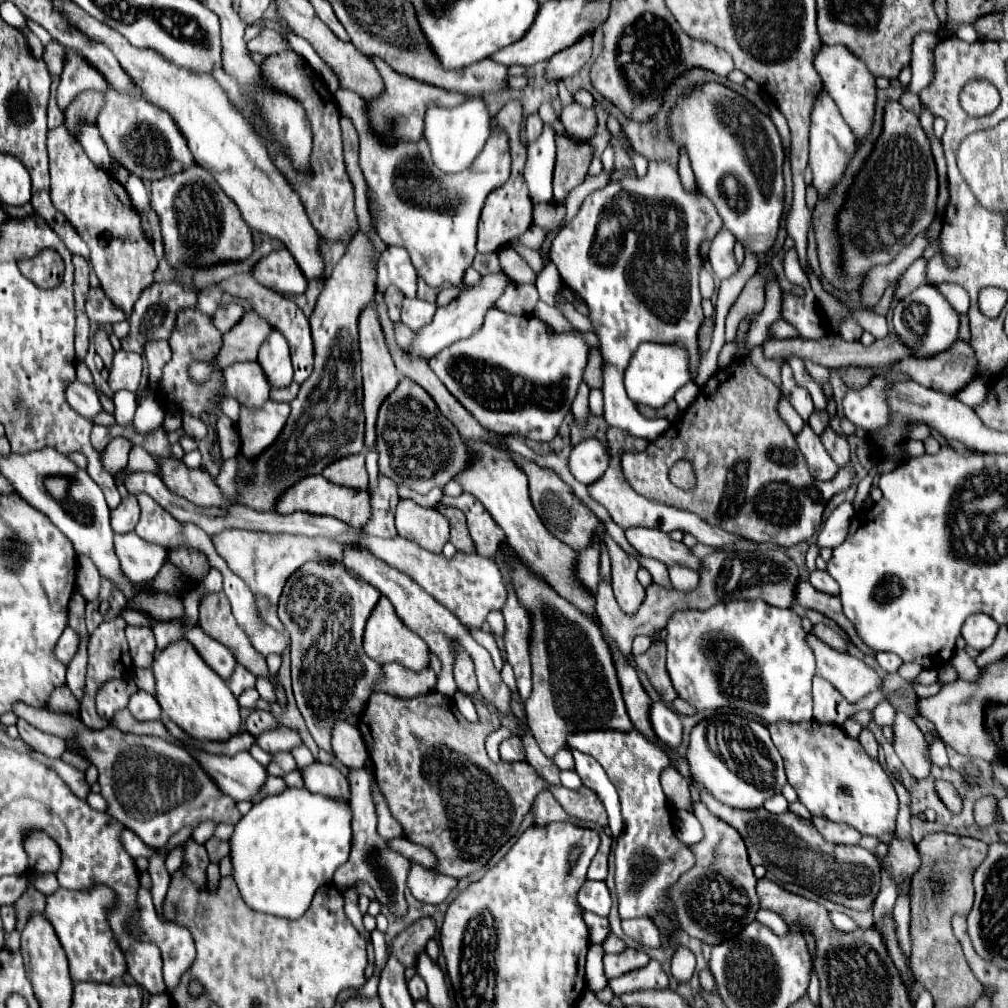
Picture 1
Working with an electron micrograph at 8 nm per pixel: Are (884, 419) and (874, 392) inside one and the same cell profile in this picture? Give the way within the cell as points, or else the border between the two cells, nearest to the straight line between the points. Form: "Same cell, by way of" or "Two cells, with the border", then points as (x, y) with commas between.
Same cell, by way of (872, 407)

